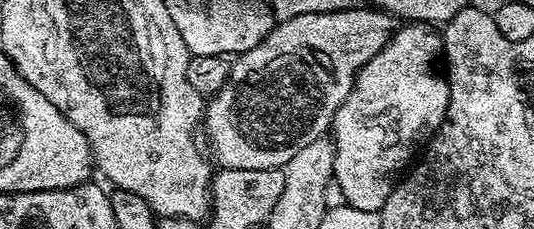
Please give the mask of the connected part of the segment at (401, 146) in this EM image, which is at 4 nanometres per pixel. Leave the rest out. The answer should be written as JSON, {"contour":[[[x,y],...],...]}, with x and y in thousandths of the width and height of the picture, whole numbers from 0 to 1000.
{"contour":[[[792,96],[751,109],[715,227],[667,319],[655,419],[622,528],[622,773],[640,821],[650,895],[678,908],[678,926],[708,926],[719,904],[745,764],[766,738],[788,642],[831,537],[839,367],[816,328],[828,166],[809,131]]]}

